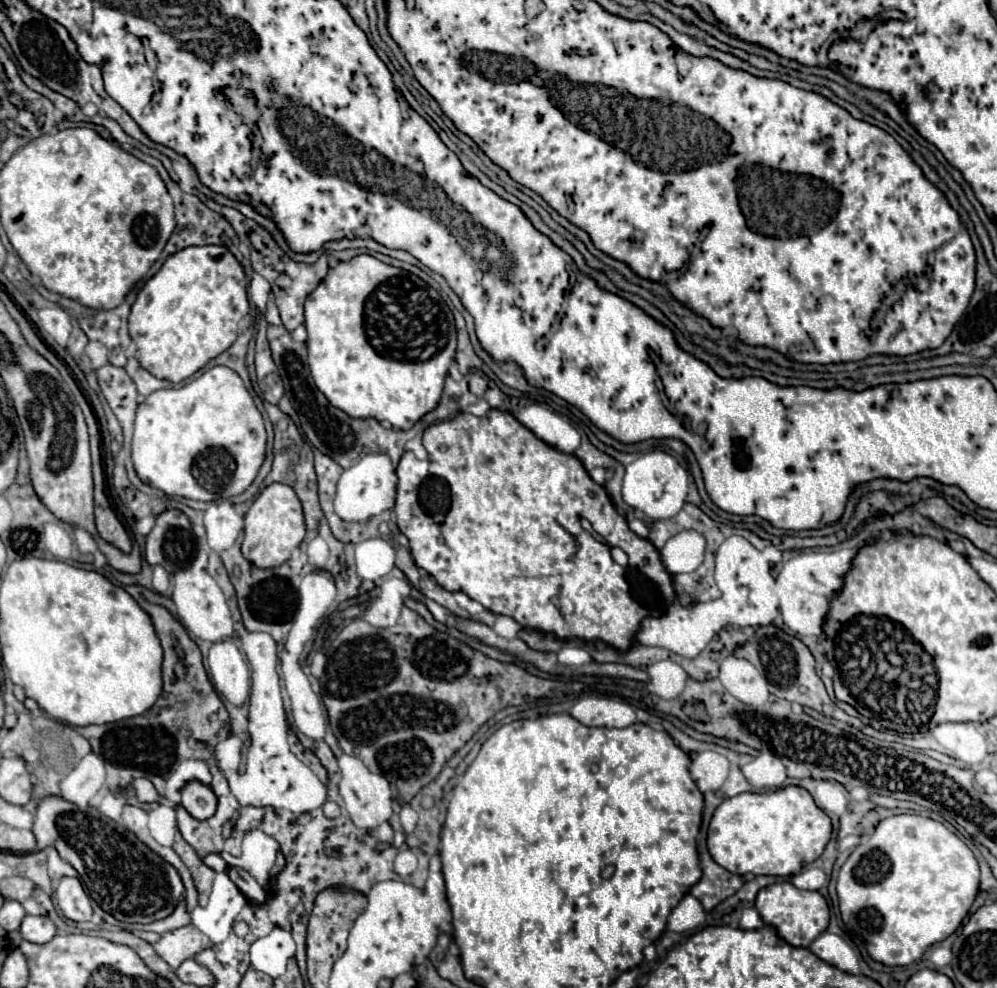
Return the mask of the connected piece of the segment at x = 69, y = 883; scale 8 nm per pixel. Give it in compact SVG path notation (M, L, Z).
M63 877L57 891L57 903L59 909L63 911L63 915L75 923L81 921L91 921L93 909L91 909L91 901L87 897L87 893L83 891L79 879L75 877Z

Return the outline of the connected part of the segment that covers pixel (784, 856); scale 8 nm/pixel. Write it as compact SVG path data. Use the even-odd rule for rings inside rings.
M785 787L771 793L739 793L735 797L729 797L715 809L707 831L707 847L713 861L723 865L727 871L739 875L795 875L801 871L803 865L813 863L823 853L829 839L831 819L815 805L809 791L801 787Z

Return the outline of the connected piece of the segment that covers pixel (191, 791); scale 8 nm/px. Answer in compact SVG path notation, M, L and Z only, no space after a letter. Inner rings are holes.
M189 781L181 789L181 805L195 819L209 819L217 809L217 797L209 785L199 781Z

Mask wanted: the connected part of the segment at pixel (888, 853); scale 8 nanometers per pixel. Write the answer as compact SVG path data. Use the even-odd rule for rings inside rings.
M893 815L893 817L887 817L883 821L879 821L879 825L875 827L875 833L871 835L871 839L867 843L861 843L851 855L849 859L845 861L845 865L839 869L839 877L837 877L837 895L839 895L839 911L841 911L841 919L845 923L845 927L863 941L867 953L871 955L871 959L883 963L883 965L889 965L889 967L895 967L895 965L909 965L913 961L917 961L925 951L927 947L931 947L933 943L937 941L943 941L947 939L959 925L961 921L965 919L965 915L969 913L971 905L973 905L973 899L979 891L979 865L977 865L977 859L975 855L971 853L971 849L953 833L949 831L943 823L939 821L933 821L929 817L921 817L921 815Z

